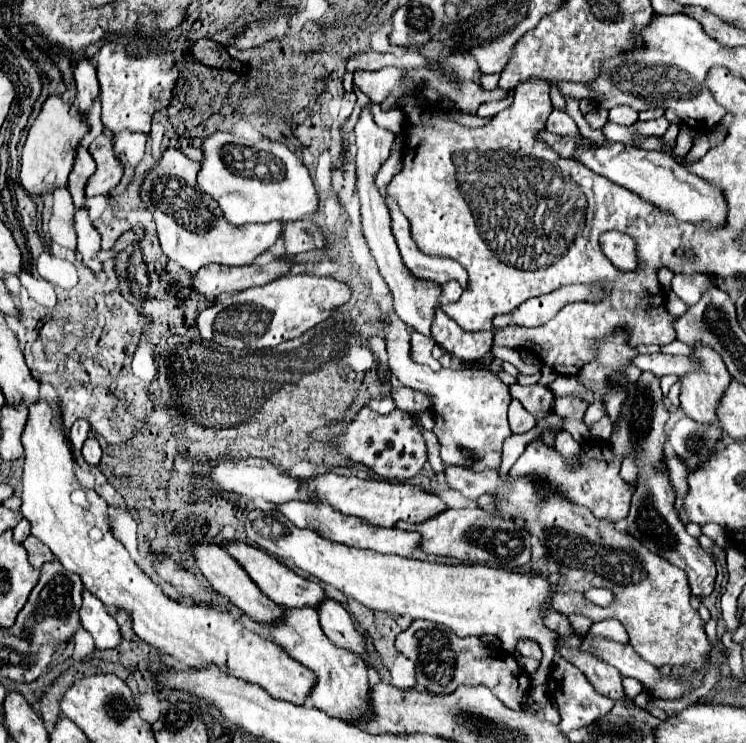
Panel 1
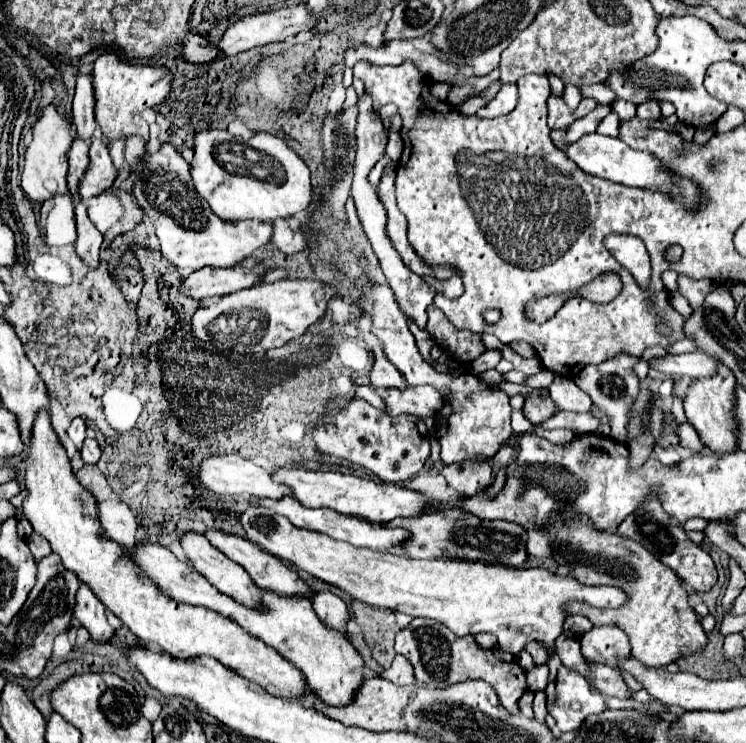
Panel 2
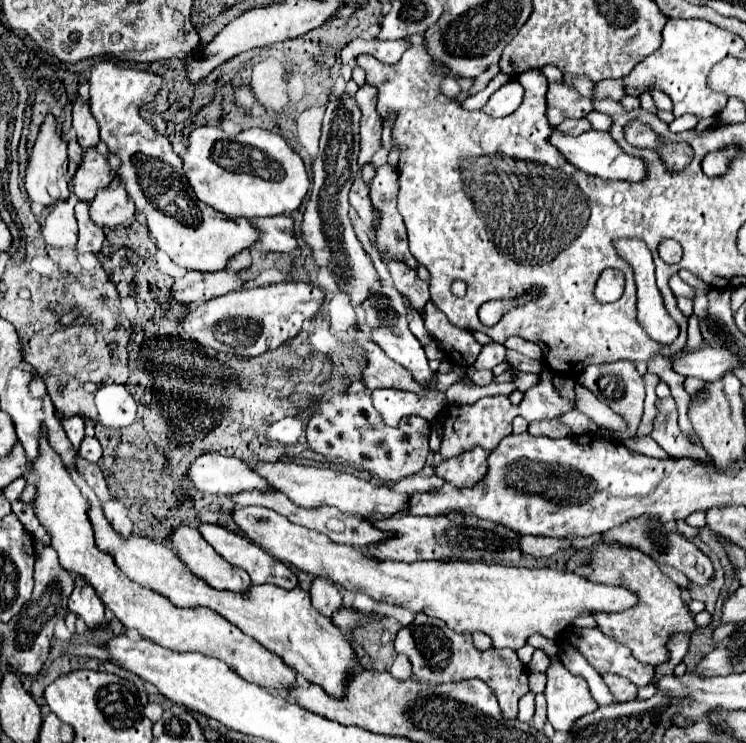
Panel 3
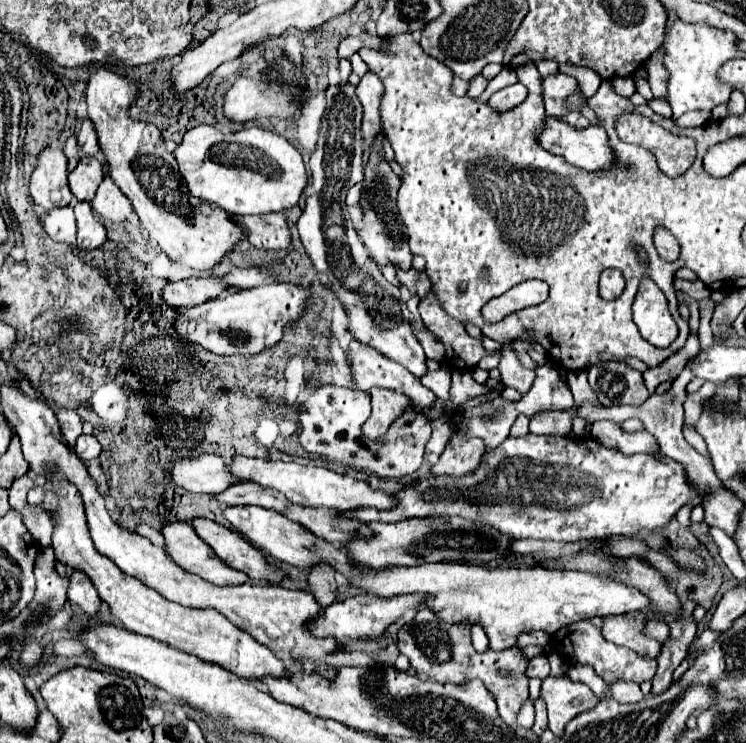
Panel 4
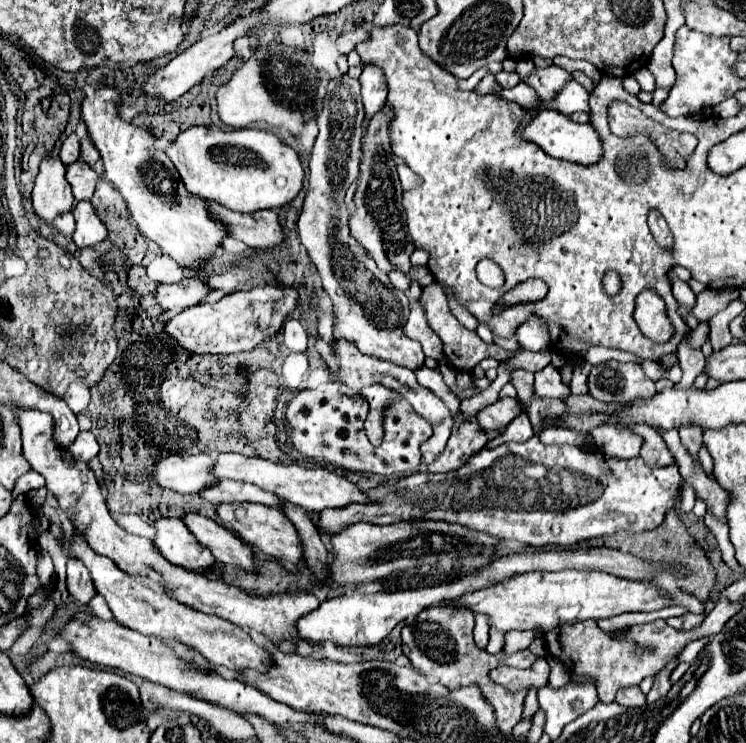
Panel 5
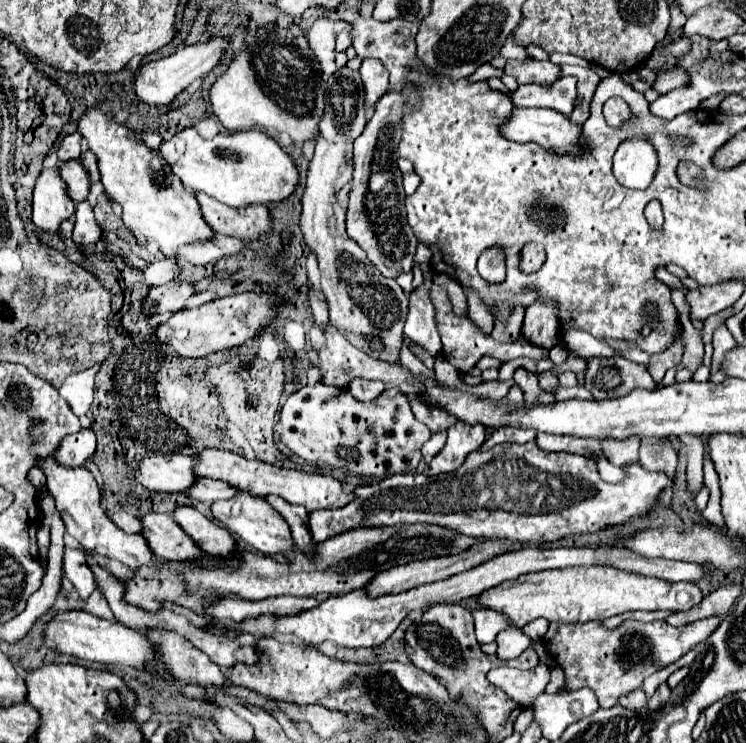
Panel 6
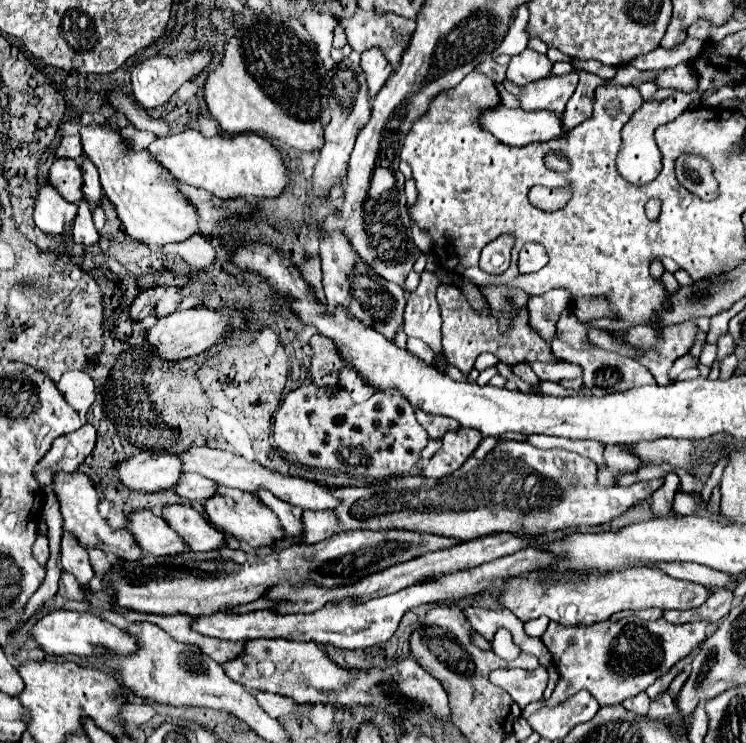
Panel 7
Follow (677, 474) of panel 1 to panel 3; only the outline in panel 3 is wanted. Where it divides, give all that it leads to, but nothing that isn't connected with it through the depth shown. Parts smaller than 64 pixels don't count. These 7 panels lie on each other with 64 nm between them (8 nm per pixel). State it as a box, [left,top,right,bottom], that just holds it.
[620,436,668,458]

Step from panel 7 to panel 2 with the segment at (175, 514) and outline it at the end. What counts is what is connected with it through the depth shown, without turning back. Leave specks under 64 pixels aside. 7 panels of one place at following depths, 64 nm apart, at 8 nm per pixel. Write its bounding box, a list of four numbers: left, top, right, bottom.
[204,528,312,598]

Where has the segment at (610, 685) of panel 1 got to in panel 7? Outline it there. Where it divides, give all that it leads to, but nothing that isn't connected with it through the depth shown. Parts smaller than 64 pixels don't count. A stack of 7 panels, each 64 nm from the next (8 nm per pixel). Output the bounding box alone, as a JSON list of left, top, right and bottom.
[622,692,650,716]

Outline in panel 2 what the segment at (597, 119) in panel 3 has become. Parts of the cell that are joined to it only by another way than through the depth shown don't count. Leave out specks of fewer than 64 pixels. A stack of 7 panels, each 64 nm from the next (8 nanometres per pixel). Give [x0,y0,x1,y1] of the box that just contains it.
[596,112,620,136]

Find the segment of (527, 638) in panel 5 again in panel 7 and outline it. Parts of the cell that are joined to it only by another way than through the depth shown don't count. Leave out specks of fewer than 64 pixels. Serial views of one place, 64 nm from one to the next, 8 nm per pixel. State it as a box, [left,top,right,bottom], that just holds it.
[490,628,520,660]

